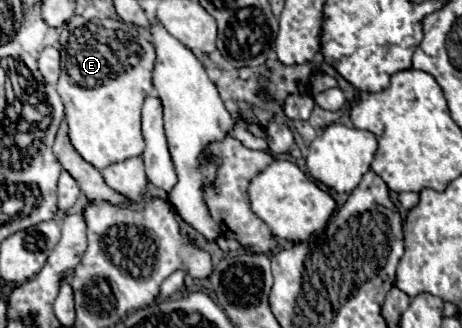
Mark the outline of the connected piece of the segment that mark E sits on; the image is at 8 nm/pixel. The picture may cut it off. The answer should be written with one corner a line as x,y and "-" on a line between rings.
74,16
66,24
66,30
70,34
68,34
68,42
60,50
62,74
58,80
58,94
64,102
72,146
86,162
90,162
98,170
132,156
140,156
144,152
144,138
140,134
140,108
144,98
154,88
152,68
156,56
152,44
138,32
136,26
124,24
118,18
84,20
82,16

